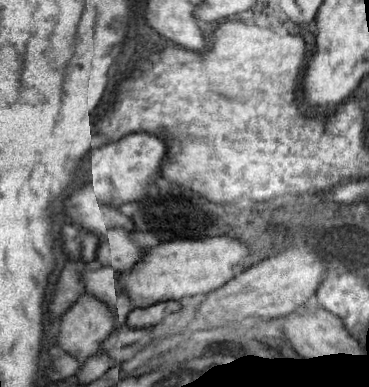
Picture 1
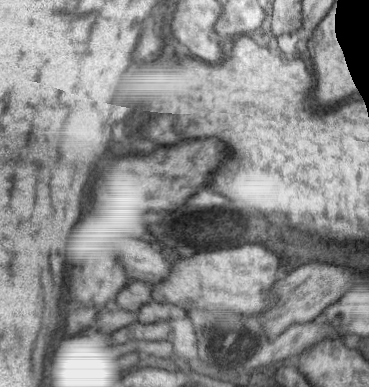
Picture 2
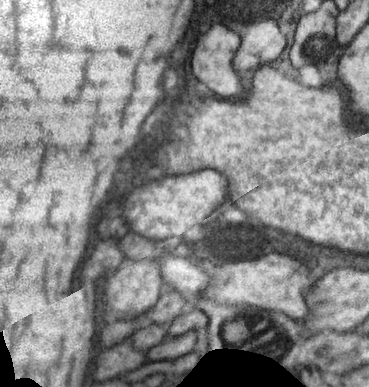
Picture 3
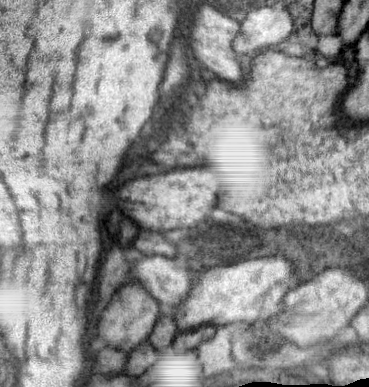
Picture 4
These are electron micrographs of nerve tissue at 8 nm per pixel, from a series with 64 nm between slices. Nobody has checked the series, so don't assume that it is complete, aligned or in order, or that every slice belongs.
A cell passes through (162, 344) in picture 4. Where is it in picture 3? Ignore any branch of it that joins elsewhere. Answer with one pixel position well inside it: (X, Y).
(173, 302)

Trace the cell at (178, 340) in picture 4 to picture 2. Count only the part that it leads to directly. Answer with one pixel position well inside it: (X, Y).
(159, 311)

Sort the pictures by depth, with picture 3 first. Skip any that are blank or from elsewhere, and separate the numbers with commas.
3, 2, 4, 1

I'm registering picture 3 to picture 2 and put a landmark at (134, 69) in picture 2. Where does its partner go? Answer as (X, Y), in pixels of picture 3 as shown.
(153, 106)

